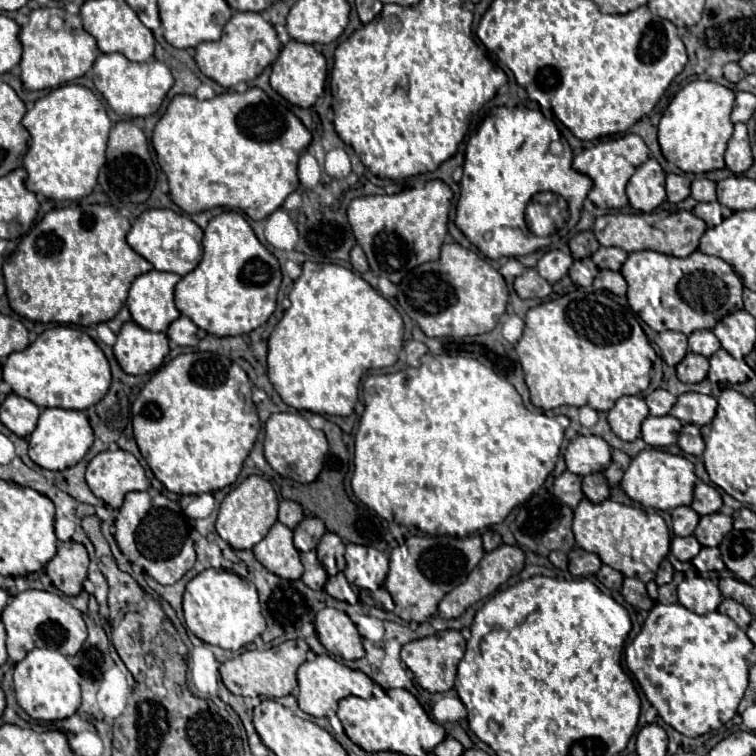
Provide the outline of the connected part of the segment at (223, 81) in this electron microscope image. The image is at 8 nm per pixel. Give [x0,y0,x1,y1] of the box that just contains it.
[196,11,280,87]

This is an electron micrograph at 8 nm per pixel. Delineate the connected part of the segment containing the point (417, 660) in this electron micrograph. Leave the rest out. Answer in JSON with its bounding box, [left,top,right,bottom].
[400,629,466,693]

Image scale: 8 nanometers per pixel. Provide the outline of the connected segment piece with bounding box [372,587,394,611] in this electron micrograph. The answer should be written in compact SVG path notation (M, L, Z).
M380 587L378 591L374 591L372 593L372 597L386 609L386 611L392 611L394 609L394 601L392 601L392 597L390 597L390 593L384 589L384 587Z

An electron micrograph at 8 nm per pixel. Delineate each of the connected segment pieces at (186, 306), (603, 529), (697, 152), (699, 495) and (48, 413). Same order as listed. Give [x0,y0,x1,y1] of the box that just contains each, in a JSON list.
[[174,211,282,337],[572,497,670,583],[658,81,734,173],[690,483,722,517],[28,409,94,471]]

